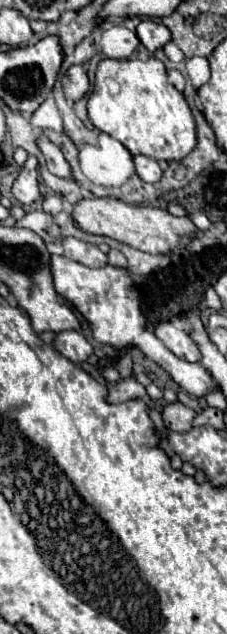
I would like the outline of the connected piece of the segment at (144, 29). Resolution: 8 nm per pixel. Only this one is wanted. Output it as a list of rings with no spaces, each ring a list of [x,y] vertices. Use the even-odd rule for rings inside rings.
[[[143,20],[137,26],[137,36],[141,40],[141,44],[149,50],[155,52],[159,48],[163,48],[169,40],[171,40],[171,32],[165,24],[161,22],[153,22],[153,20]]]

